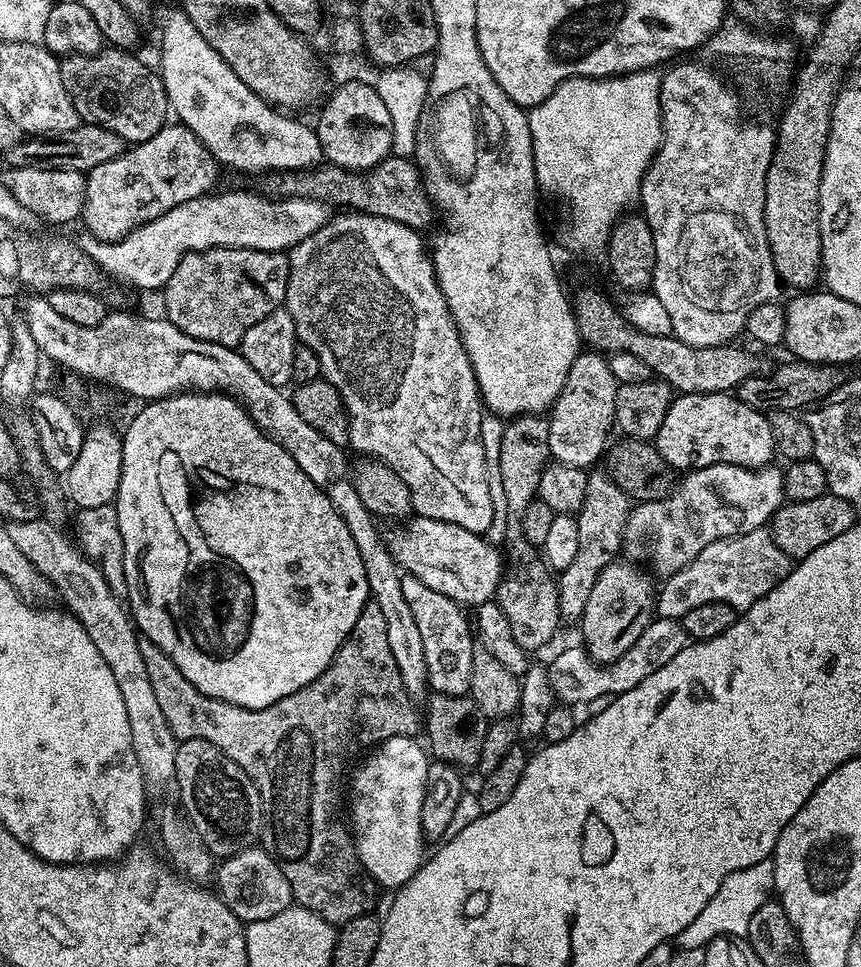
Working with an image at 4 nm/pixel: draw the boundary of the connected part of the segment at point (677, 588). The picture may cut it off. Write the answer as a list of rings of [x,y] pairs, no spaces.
[[[767,527],[715,540],[698,554],[698,558],[659,585],[655,615],[662,620],[679,620],[690,614],[690,610],[707,604],[726,604],[743,610],[758,602],[758,598],[770,594],[793,567],[793,561],[776,545]]]

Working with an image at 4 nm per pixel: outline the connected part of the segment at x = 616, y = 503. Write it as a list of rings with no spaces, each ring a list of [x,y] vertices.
[[[593,471],[588,477],[586,498],[579,512],[575,513],[578,522],[578,551],[574,562],[566,566],[566,570],[558,573],[556,589],[558,590],[558,610],[561,621],[579,621],[586,610],[586,602],[594,590],[594,582],[598,582],[598,574],[608,564],[617,559],[622,548],[622,537],[626,518],[630,511],[630,497],[615,484],[611,475]]]

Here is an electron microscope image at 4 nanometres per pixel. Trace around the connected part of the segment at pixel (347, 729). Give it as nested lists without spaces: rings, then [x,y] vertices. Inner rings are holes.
[[[371,602],[365,604],[358,622],[354,622],[354,630],[350,630],[350,634],[344,639],[343,646],[336,651],[326,671],[318,674],[318,678],[314,678],[314,682],[302,686],[302,690],[294,690],[294,694],[286,694],[286,698],[282,698],[265,708],[243,708],[242,706],[234,706],[230,702],[222,702],[218,698],[210,698],[206,694],[202,694],[194,685],[186,682],[186,678],[180,673],[178,666],[172,664],[171,658],[161,648],[156,648],[150,643],[141,643],[140,653],[142,654],[142,662],[146,666],[146,678],[150,678],[150,687],[154,689],[154,698],[158,698],[158,707],[162,710],[162,718],[166,720],[166,727],[171,730],[177,741],[205,740],[210,742],[210,746],[218,749],[225,761],[231,762],[233,760],[252,779],[252,784],[256,787],[257,794],[260,795],[260,804],[258,800],[258,812],[260,815],[259,843],[264,851],[270,854],[270,858],[274,858],[278,870],[282,870],[282,874],[286,874],[286,882],[290,882],[293,901],[299,907],[318,914],[323,920],[330,922],[333,926],[344,925],[350,922],[351,919],[367,913],[372,908],[370,907],[372,904],[372,892],[364,885],[366,876],[360,867],[359,860],[356,858],[356,845],[353,833],[350,831],[347,823],[340,824],[340,812],[336,809],[336,803],[342,800],[340,775],[344,772],[344,763],[351,756],[357,755],[356,757],[359,757],[365,750],[371,749],[373,746],[379,746],[383,740],[389,740],[395,736],[415,737],[417,735],[416,731],[421,731],[422,728],[418,712],[416,716],[415,710],[412,709],[414,702],[411,697],[408,697],[406,690],[402,686],[402,674],[398,674],[398,666],[394,662],[394,654],[390,654],[390,638],[386,638],[386,620],[382,618],[382,610],[378,610],[378,606]]]

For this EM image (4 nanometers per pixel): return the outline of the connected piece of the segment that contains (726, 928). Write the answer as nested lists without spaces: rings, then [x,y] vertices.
[[[769,858],[762,862],[754,862],[754,866],[746,866],[746,870],[738,870],[727,876],[722,886],[718,886],[718,894],[714,894],[714,898],[706,902],[706,910],[702,910],[702,914],[698,914],[698,918],[694,918],[694,922],[690,922],[686,930],[682,930],[678,944],[684,948],[703,950],[711,940],[747,937],[750,918],[754,918],[758,906],[769,903],[773,895],[776,887],[775,865],[775,859]]]

